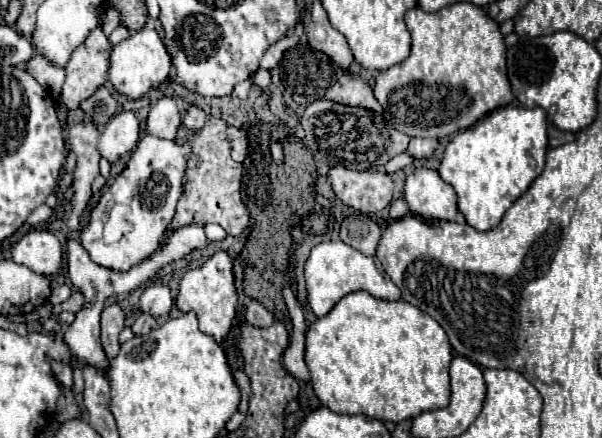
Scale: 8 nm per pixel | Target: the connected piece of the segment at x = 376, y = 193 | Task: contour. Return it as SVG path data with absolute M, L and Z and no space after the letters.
M333 166L327 172L327 182L331 184L337 200L341 200L343 206L347 206L359 214L373 216L373 214L381 212L393 198L393 180L389 178L389 174L383 174L377 170L357 172L357 170L347 170L345 166Z

